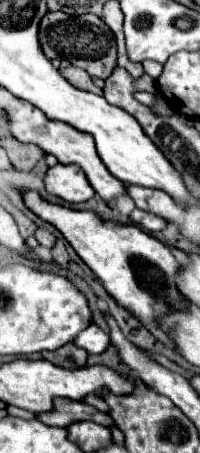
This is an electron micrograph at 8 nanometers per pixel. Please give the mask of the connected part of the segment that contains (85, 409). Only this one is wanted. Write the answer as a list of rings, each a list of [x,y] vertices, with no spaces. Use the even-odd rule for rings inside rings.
[[[55,399],[55,407],[53,411],[45,411],[45,413],[37,413],[37,419],[43,421],[45,425],[53,425],[53,427],[67,427],[73,421],[95,421],[99,425],[113,425],[111,417],[107,413],[97,411],[91,405],[85,405],[83,401],[75,403],[73,399]]]

